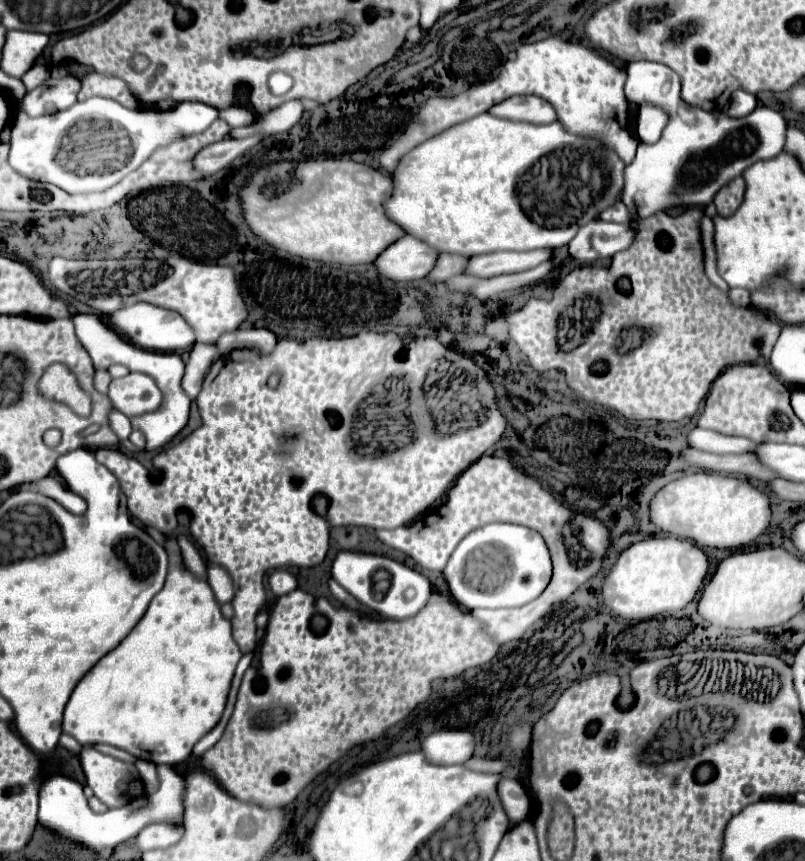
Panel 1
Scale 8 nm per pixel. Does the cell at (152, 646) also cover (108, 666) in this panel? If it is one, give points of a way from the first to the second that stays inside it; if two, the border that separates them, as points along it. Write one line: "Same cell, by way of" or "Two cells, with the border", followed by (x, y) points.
Same cell, by way of (121, 652)

